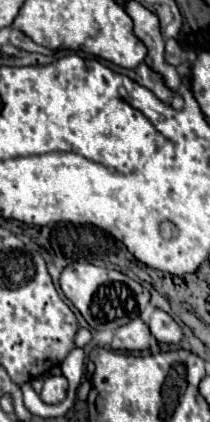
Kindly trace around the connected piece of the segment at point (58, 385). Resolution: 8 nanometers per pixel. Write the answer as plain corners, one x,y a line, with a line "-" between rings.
47,376
41,390
41,400
47,404
59,404
67,396
67,378
65,376

